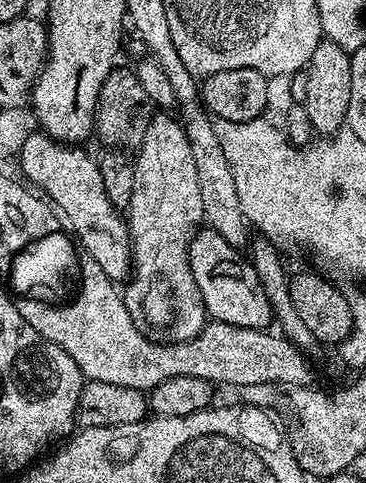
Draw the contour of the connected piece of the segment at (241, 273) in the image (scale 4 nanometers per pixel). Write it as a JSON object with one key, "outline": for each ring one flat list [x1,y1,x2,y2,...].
{"outline":[[203,226,191,237,187,253,189,266,193,270,193,282,197,282,197,290,201,290,203,305,212,321,220,320,229,326,260,330,266,329,267,323,272,323,270,302,257,278,255,267,242,251,225,242,213,228]]}

